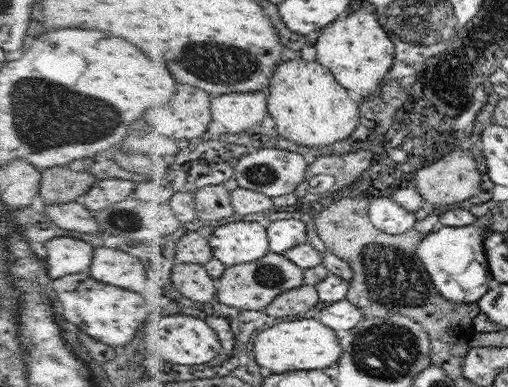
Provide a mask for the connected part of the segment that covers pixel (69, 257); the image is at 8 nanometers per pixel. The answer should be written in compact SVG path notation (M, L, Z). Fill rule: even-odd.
M54 237L41 250L44 253L46 269L50 278L58 279L68 273L80 273L92 263L92 245L72 237Z

